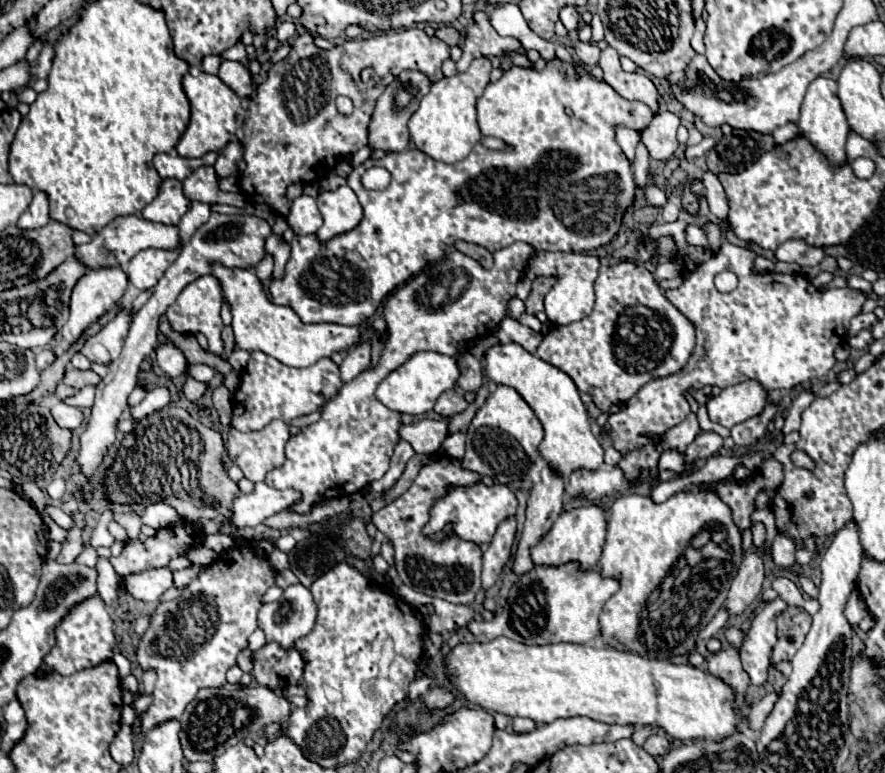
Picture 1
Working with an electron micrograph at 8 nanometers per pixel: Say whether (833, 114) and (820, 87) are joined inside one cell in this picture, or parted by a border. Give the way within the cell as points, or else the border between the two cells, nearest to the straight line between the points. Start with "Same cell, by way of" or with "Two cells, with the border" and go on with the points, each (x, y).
Same cell, by way of (833, 106)

